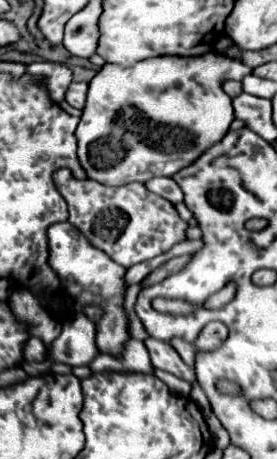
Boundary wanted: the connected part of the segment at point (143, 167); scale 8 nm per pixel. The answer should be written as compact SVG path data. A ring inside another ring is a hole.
M219 52L201 56L155 56L129 68L105 64L89 82L87 102L75 132L79 142L77 158L87 172L87 178L107 186L123 186L129 182L147 182L157 176L173 176L229 130L235 116L231 98L223 92L223 82L241 81L250 73L252 69L239 58L229 58Z

